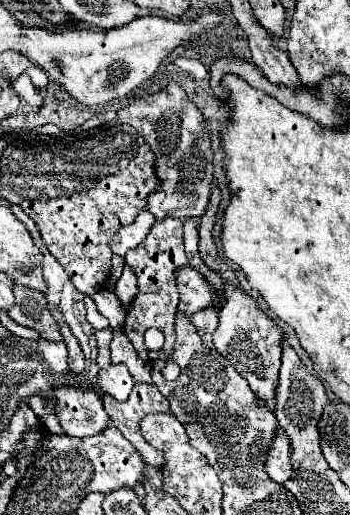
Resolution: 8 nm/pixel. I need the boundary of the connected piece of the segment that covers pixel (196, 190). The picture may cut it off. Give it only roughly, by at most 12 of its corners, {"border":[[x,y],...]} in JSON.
{"border":[[181,85],[117,113],[157,159],[157,220],[205,213],[209,125]]}

